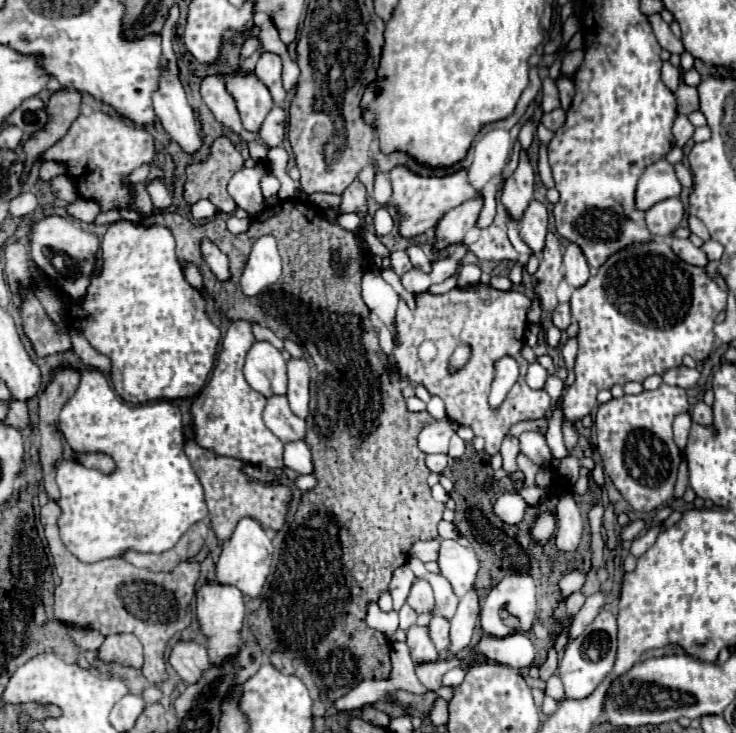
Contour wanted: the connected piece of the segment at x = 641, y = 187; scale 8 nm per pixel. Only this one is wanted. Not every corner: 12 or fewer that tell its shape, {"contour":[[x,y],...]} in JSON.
{"contour":[[660,160],[636,186],[636,210],[678,196],[674,166]]}

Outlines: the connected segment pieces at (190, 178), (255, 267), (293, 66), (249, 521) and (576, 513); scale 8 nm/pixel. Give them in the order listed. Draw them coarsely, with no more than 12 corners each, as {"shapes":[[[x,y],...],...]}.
{"shapes":[[[226,136],[210,158],[186,166],[184,200],[210,200],[220,212],[236,204],[226,184],[244,164]],[[274,236],[254,242],[240,290],[256,296],[282,274]],[[296,60],[284,62],[282,82],[288,92],[300,76]],[[242,518],[222,546],[216,580],[261,594],[274,546]],[[572,494],[556,506],[556,546],[574,552],[582,514]]]}

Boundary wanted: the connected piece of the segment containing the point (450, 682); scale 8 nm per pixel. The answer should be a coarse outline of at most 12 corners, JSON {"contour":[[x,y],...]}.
{"contour":[[452,668],[444,674],[442,686],[456,688],[464,680],[464,670]]}

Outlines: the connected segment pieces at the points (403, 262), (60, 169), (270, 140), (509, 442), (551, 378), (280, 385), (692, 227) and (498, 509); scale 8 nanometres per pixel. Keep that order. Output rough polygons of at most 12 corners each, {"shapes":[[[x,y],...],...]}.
{"shapes":[[[404,250],[392,252],[390,262],[396,274],[412,268]],[[46,160],[40,166],[40,180],[48,182],[54,176],[66,176],[62,162]],[[278,106],[270,110],[260,126],[260,138],[268,148],[284,140],[286,112]],[[506,436],[500,448],[502,468],[512,474],[518,470],[518,438]],[[548,374],[544,390],[550,396],[553,412],[558,396],[562,396],[564,382],[558,374]],[[254,342],[246,382],[266,398],[286,394],[286,366],[270,342]],[[688,216],[688,230],[710,240],[706,226],[696,216]],[[506,492],[494,514],[508,524],[524,518],[528,504],[520,492]]]}

